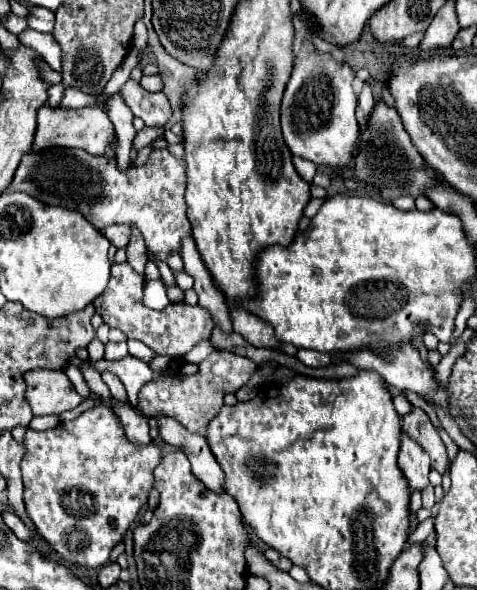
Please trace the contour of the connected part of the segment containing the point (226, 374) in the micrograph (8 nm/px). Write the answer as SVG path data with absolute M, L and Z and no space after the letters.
M215 352L207 356L199 364L199 372L193 376L183 376L183 378L155 378L149 384L145 384L139 392L139 408L147 416L155 414L169 414L177 418L187 430L191 432L203 432L205 426L215 418L215 414L223 406L223 396L227 392L237 392L241 386L247 384L251 374L255 372L257 364L253 360L233 354L233 352Z

